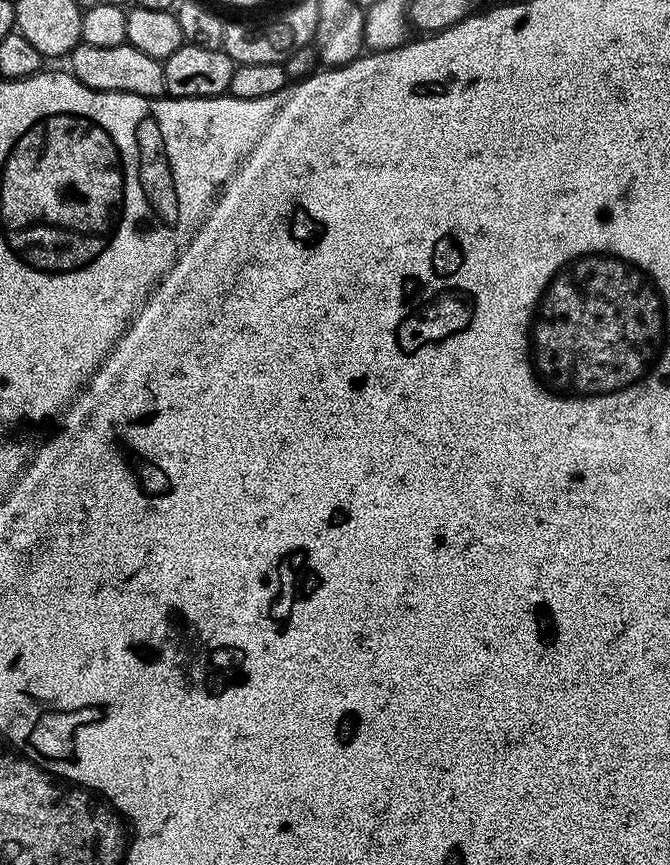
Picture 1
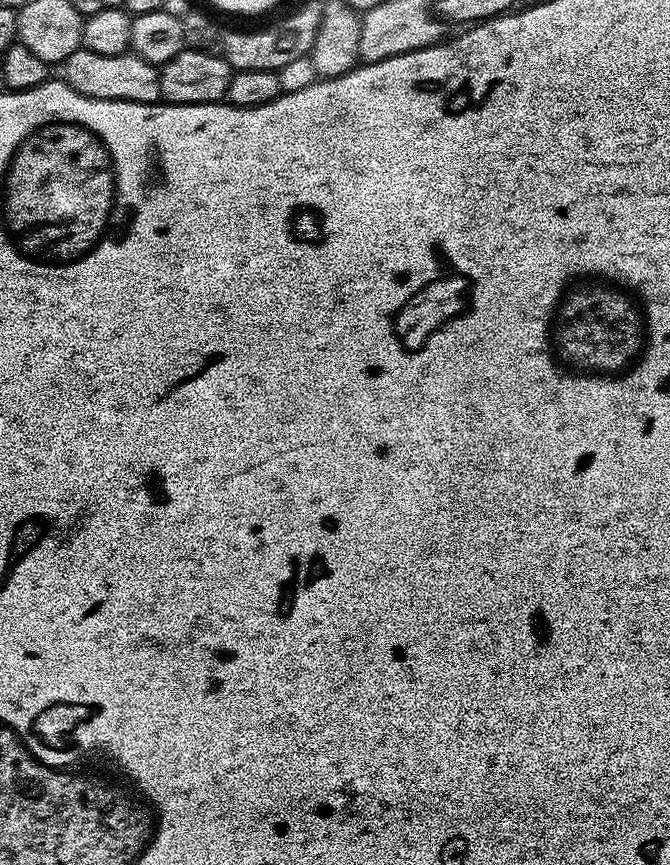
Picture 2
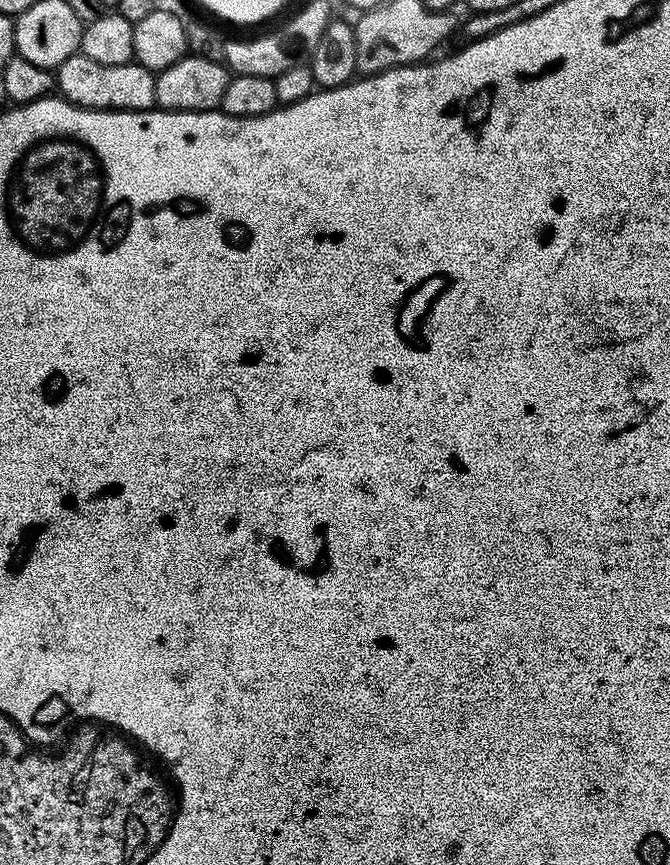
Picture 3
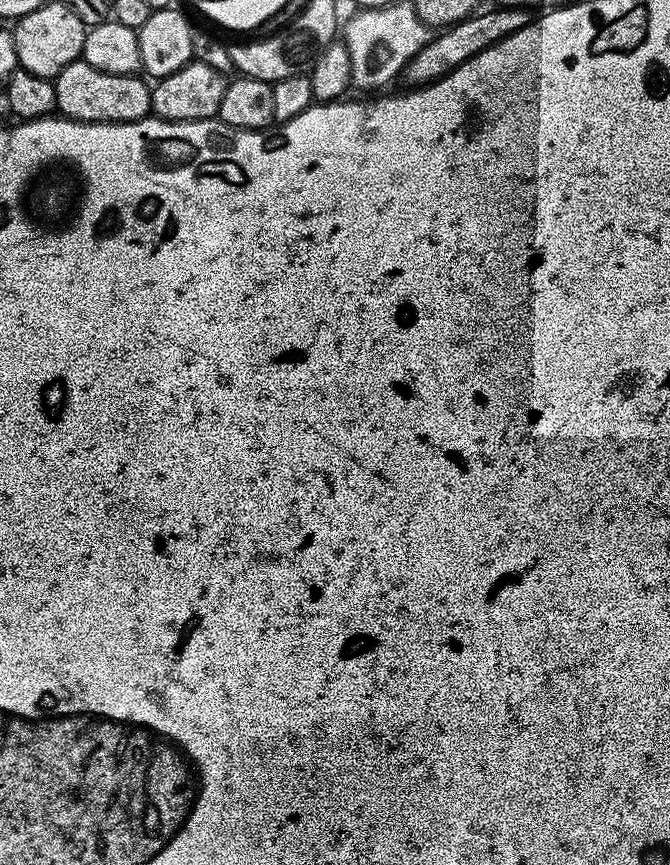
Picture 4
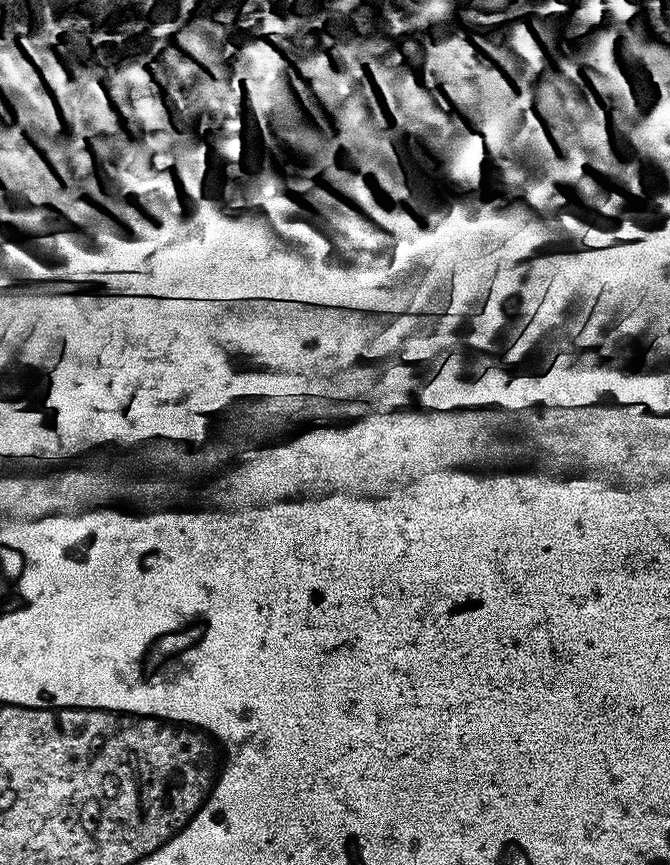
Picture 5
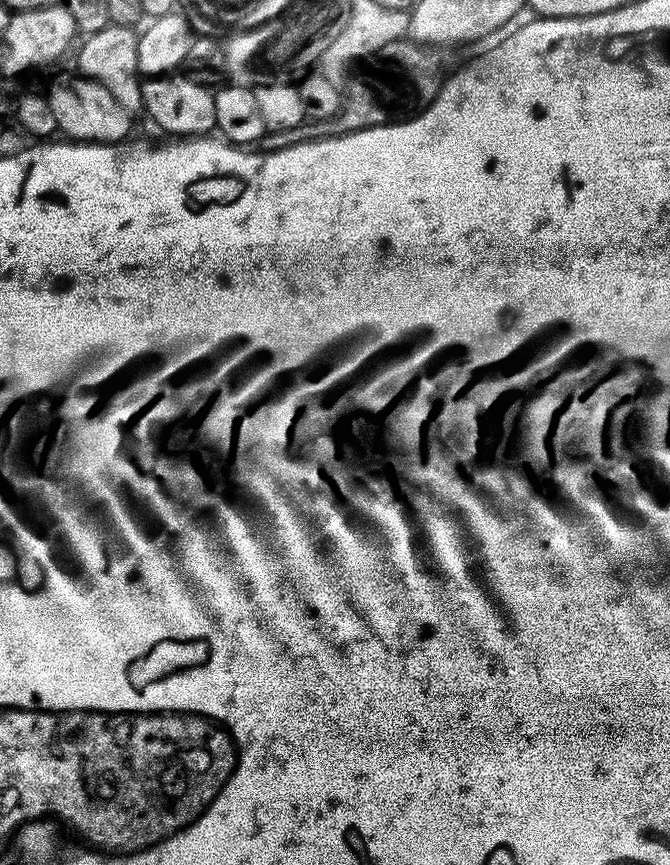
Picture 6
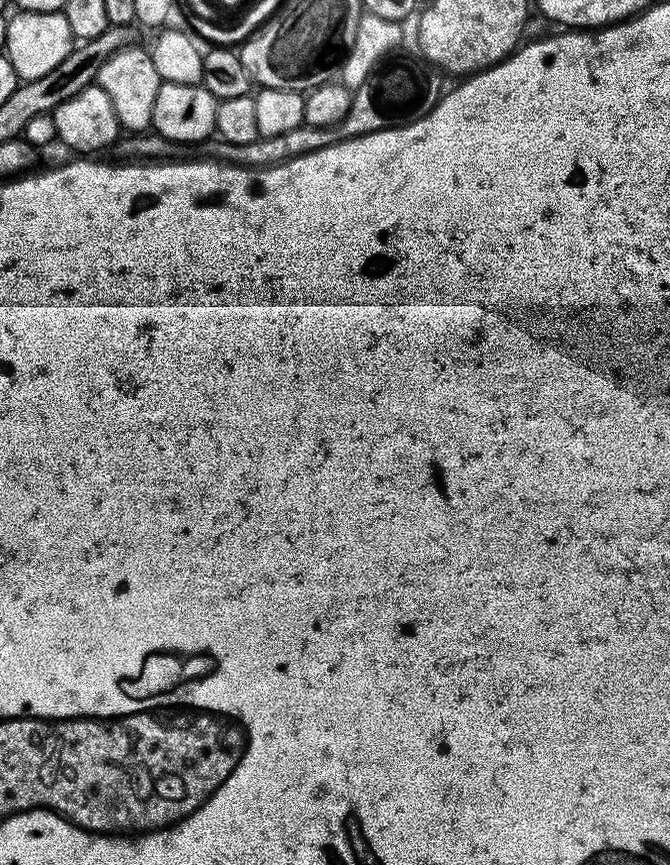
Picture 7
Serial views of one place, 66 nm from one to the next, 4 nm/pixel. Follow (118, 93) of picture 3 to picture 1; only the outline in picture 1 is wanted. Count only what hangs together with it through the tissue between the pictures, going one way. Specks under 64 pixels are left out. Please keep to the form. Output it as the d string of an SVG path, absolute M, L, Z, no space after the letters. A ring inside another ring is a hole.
M80 42L67 54L66 61L70 75L96 92L129 92L157 98L165 95L163 63L150 58L150 54L142 54L142 50L133 44L125 42L118 46L90 46Z

